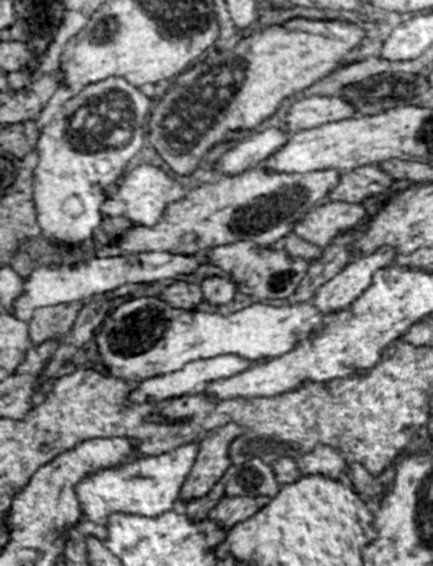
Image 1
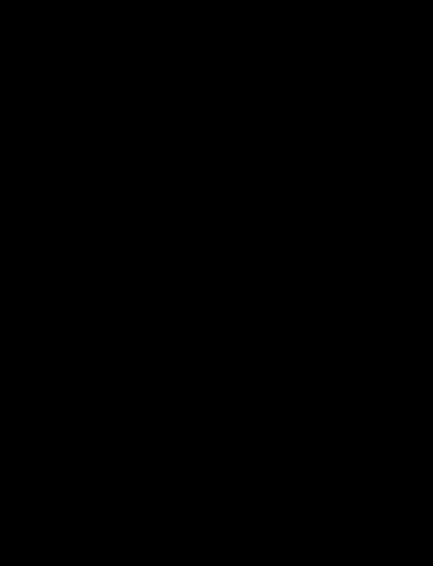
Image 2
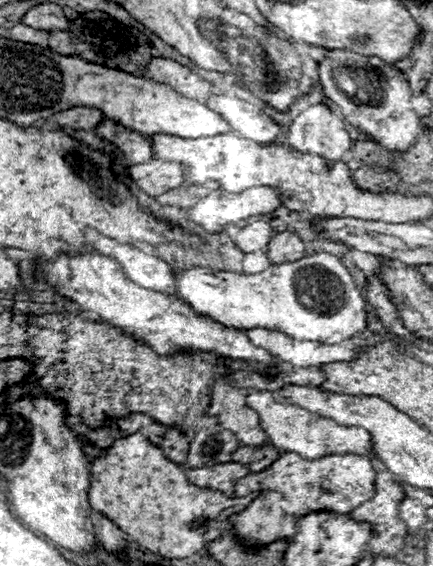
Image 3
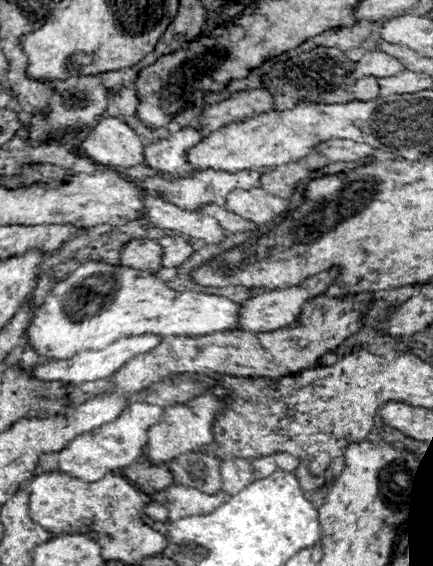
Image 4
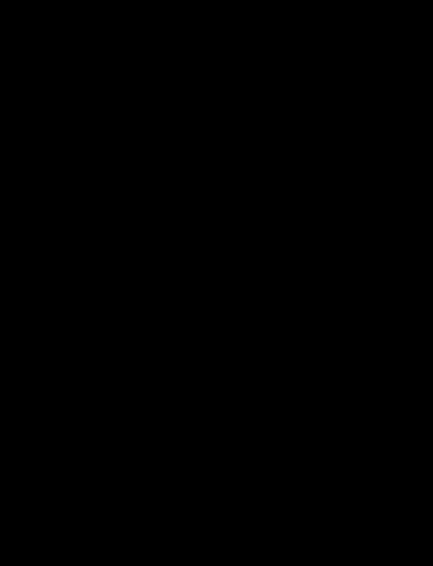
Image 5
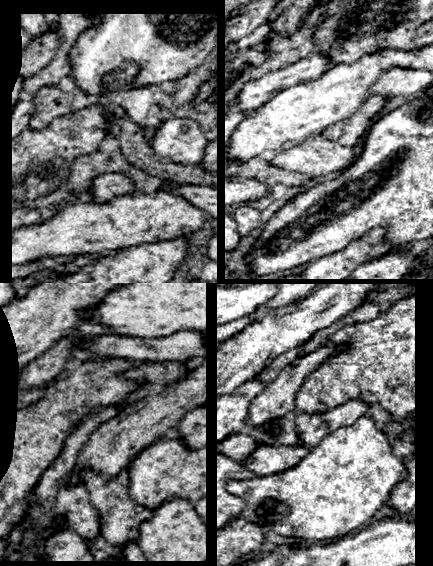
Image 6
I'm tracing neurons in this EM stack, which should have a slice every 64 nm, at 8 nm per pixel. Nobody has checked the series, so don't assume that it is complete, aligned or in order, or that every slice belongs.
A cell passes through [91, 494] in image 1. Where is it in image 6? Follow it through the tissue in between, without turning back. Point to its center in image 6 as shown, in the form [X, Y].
[227, 415]

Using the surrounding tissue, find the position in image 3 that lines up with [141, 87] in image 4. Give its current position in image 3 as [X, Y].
[287, 62]

